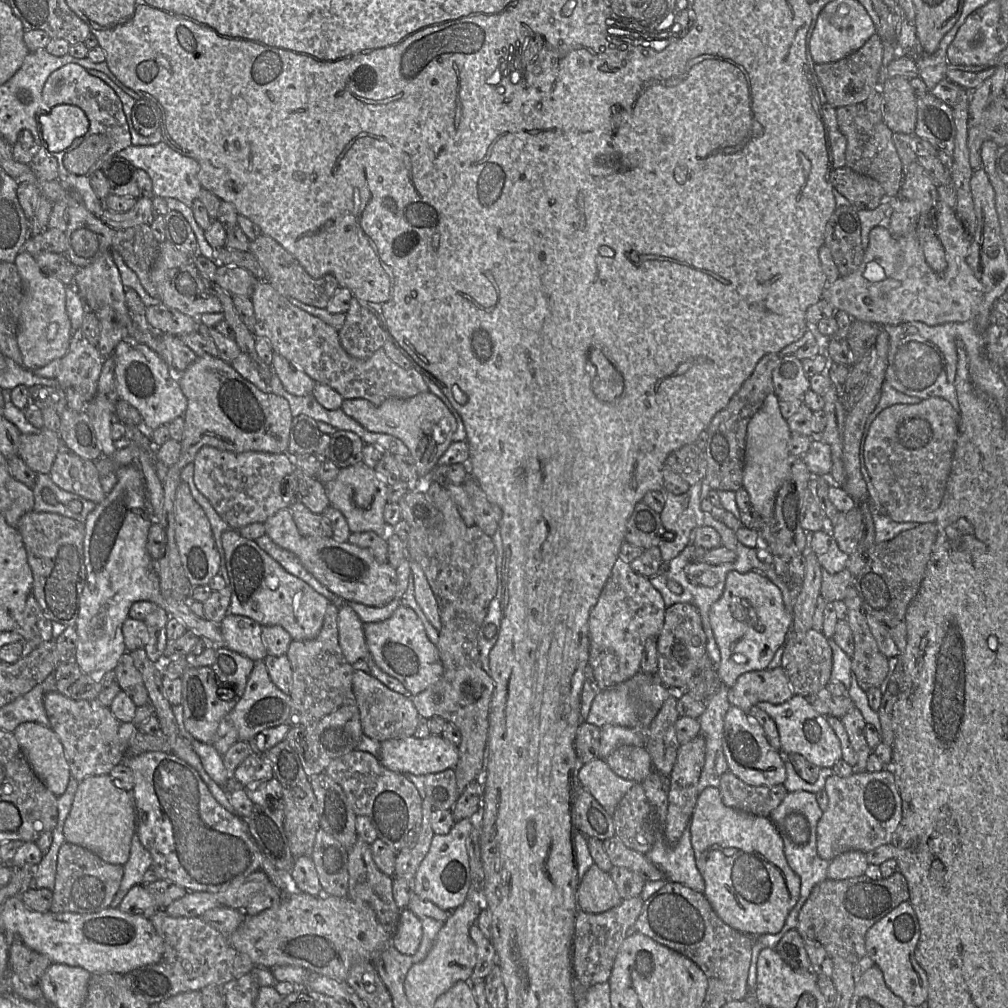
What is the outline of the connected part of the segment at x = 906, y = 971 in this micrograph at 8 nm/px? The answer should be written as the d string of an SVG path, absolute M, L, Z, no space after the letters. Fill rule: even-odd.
M903 902L876 922L865 937L866 956L869 956L882 974L888 989L906 1006L920 1007L927 1001L928 978L915 959L915 949L920 937L920 924L909 902Z

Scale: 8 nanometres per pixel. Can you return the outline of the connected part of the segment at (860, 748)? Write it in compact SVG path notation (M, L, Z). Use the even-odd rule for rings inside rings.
M856 707L852 708L840 720L856 755L856 765L851 767L854 767L854 772L866 772L867 759L872 753L864 736L866 723Z

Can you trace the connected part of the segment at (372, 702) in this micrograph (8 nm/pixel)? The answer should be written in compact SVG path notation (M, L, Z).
M361 670L354 671L352 684L364 735L377 742L414 736L420 716L410 697L392 691L372 674Z

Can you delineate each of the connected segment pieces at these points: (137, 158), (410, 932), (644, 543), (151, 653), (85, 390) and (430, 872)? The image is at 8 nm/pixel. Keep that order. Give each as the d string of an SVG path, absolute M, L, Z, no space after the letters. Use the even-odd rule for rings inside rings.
M163 141L154 145L132 144L118 151L116 155L128 160L135 168L140 168L147 172L152 180L153 195L165 198L170 210L176 210L186 218L195 233L200 253L214 262L217 261L218 251L205 239L205 231L196 222L191 207L193 201L198 198L198 194L202 188L197 177L199 163L194 158L173 150Z
M409 909L400 912L396 932L392 935L391 944L402 954L414 955L422 938L421 919Z
M643 502L635 505L627 521L625 542L647 550L673 538L674 534L666 531L658 513Z
M156 606L143 621L147 628L147 641L143 649L149 660L157 665L168 643L166 637L166 624L168 618L169 615L166 611Z
M71 328L69 348L60 360L56 379L63 389L72 387L84 401L89 402L97 394L104 361L98 347L83 335L82 328Z
M470 819L455 822L446 835L434 833L429 851L420 863L414 876L414 893L423 900L428 900L441 910L452 912L467 899L471 885L467 839L472 831Z

